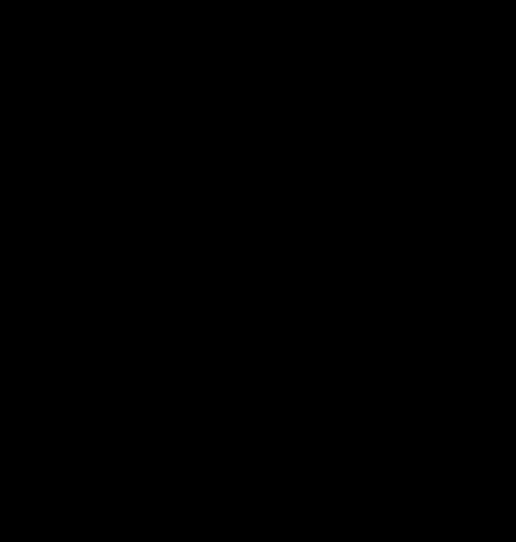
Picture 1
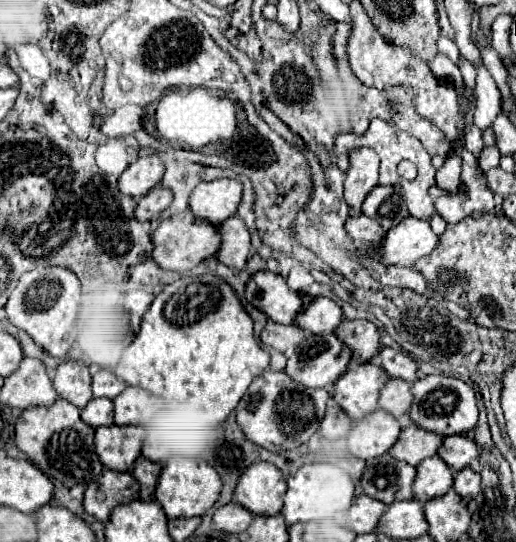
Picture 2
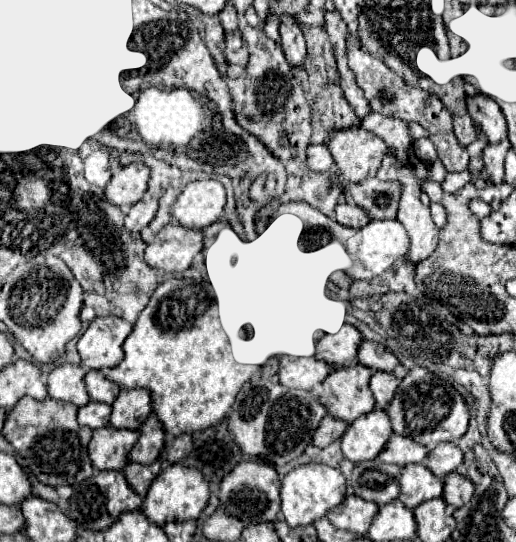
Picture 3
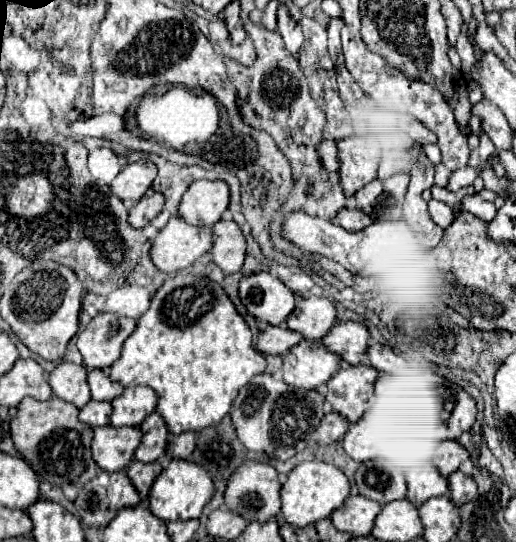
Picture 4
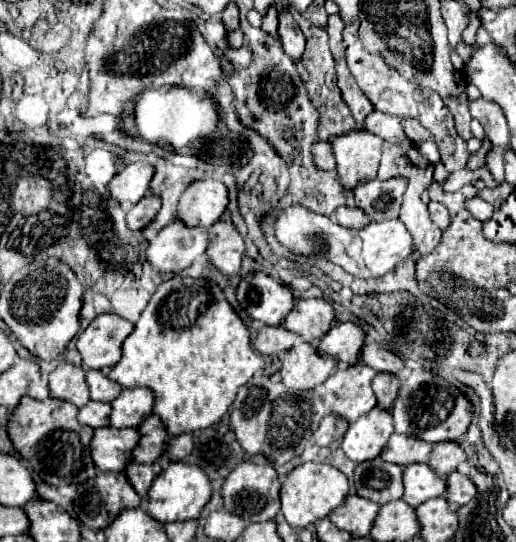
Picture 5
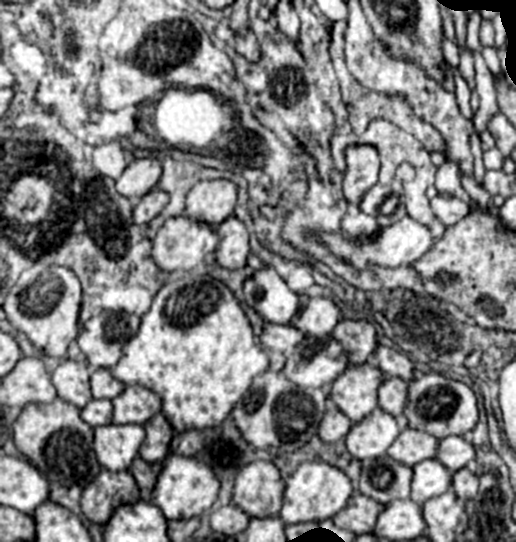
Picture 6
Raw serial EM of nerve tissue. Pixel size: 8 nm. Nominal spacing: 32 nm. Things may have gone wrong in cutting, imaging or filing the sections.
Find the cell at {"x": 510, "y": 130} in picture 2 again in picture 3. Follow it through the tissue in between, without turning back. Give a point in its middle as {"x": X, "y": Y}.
{"x": 488, "y": 114}

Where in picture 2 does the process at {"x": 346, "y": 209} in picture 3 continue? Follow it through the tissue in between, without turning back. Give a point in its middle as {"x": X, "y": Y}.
{"x": 368, "y": 235}

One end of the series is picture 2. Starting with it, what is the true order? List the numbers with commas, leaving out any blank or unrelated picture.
2, 6, 4, 5, 3

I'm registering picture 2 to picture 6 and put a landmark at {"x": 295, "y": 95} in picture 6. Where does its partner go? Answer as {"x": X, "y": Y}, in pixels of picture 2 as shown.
{"x": 295, "y": 95}

